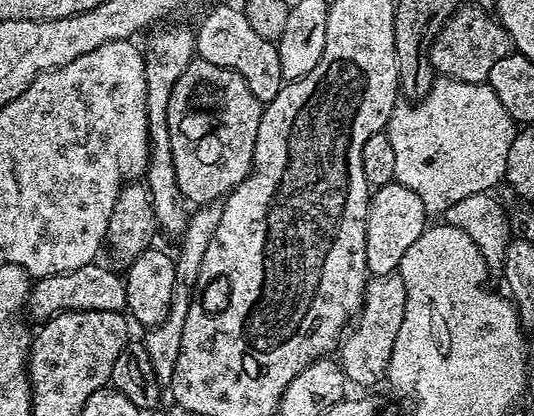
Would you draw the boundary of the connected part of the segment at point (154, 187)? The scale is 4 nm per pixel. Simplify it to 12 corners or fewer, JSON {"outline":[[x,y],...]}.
{"outline":[[165,27],[143,51],[149,164],[162,232],[190,212],[175,177],[167,101],[195,58],[195,35]]}

